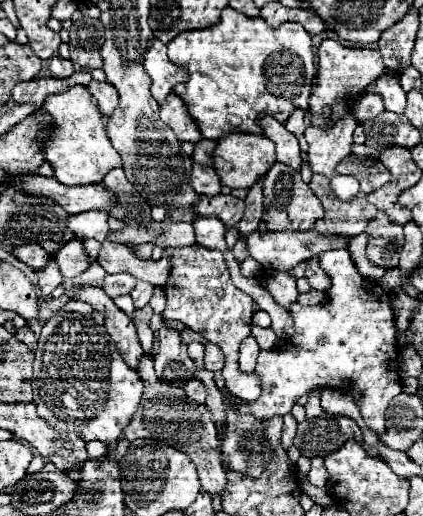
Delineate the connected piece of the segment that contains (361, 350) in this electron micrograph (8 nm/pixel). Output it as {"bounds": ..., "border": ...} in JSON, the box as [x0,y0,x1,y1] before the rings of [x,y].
{"bounds":[242,249,402,435],"border":[[[334,249],[334,251],[324,251],[320,257],[320,267],[330,275],[332,287],[326,291],[328,295],[328,305],[304,306],[298,301],[292,303],[290,311],[294,317],[294,327],[296,333],[292,339],[284,343],[284,353],[282,353],[282,343],[280,351],[262,351],[256,361],[256,373],[260,375],[262,381],[262,395],[246,403],[242,411],[252,413],[256,419],[272,419],[274,415],[286,415],[292,409],[292,403],[296,403],[298,397],[302,397],[306,391],[310,391],[314,385],[316,387],[332,387],[332,389],[352,389],[360,391],[362,399],[368,395],[370,397],[370,415],[362,415],[366,425],[382,435],[386,431],[384,427],[384,413],[390,401],[402,391],[400,385],[400,375],[398,375],[398,347],[396,347],[396,327],[394,327],[394,309],[392,309],[392,297],[390,291],[380,287],[378,283],[354,283],[354,277],[360,277],[358,269],[354,267],[354,261],[350,259],[350,253],[346,249]]]}

